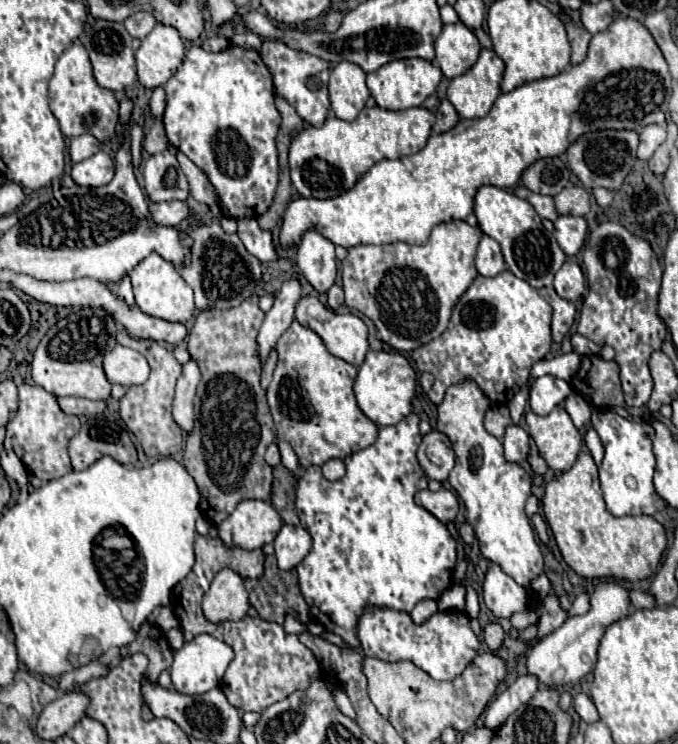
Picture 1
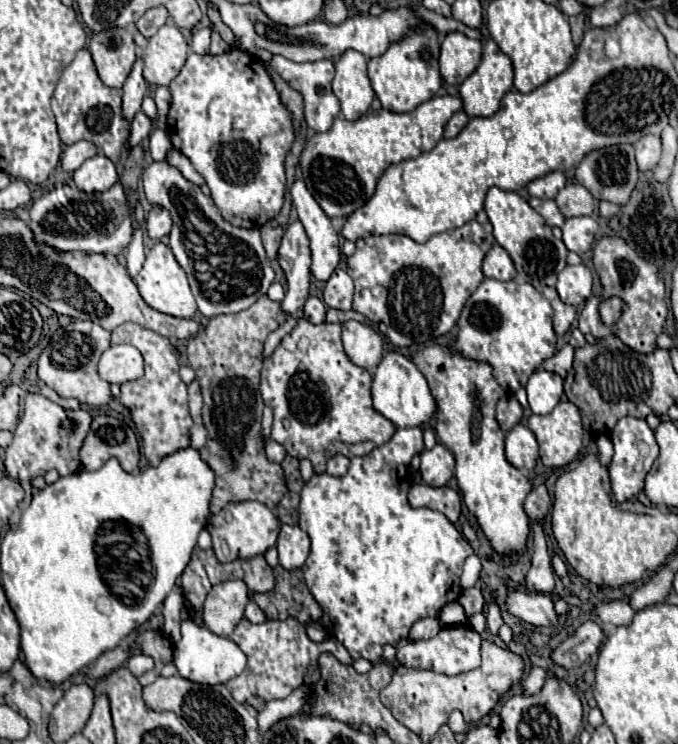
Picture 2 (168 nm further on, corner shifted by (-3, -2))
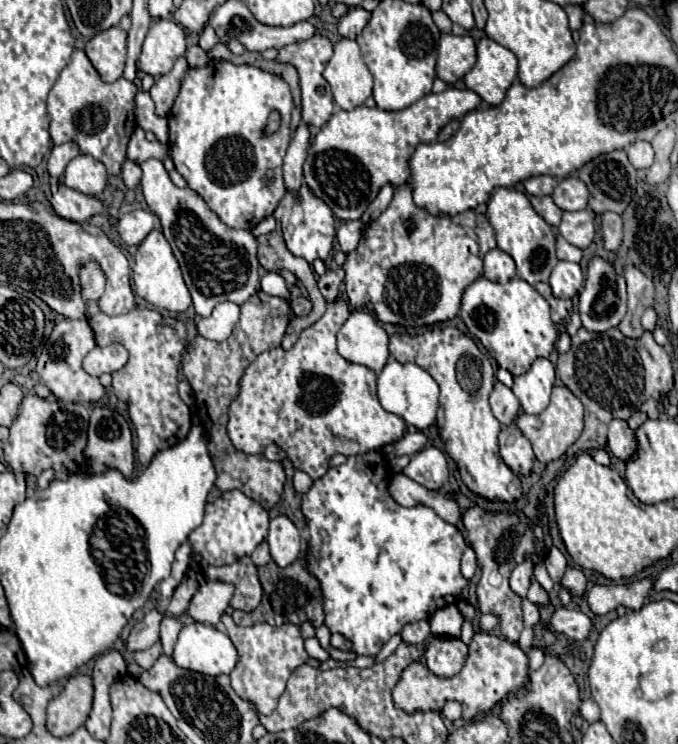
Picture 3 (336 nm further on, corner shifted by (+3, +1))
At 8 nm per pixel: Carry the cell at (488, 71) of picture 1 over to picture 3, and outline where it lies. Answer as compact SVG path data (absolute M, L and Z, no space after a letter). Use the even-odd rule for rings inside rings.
M482 38L477 42L476 51L476 64L464 76L464 82L484 102L498 106L504 100L510 84L516 80L518 58L490 38Z

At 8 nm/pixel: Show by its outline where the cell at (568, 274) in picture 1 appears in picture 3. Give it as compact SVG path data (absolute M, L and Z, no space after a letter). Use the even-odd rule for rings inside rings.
M558 262L550 274L550 286L556 298L574 298L584 284L584 272L580 264Z

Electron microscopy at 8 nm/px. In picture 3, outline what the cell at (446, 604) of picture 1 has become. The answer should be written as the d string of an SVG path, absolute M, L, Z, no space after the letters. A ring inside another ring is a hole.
M454 604L448 608L440 608L440 612L434 612L430 618L430 632L434 636L442 638L460 638L460 628L462 628L462 616Z

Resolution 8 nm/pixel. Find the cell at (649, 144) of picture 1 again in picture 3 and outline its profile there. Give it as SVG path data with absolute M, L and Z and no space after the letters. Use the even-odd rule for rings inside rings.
M636 140L632 142L628 148L626 148L626 154L632 162L632 166L636 170L646 170L652 166L652 160L654 160L654 152L652 152L652 146L644 140Z

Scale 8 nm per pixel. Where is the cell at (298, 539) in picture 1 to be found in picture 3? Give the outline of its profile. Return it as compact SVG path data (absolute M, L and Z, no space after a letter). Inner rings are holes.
M276 516L274 520L270 520L268 544L272 560L282 568L292 564L302 554L300 530L292 524L288 516Z

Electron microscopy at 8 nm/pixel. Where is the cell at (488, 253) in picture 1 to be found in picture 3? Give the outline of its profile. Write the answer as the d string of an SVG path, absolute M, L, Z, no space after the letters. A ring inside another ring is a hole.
M494 248L484 256L484 276L492 282L508 282L516 276L516 264L506 252Z

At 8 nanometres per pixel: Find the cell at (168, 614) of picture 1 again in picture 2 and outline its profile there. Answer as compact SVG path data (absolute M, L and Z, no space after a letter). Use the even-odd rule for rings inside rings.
M182 621L182 639L174 647L174 665L178 675L188 681L200 685L220 685L244 671L246 655L232 639L220 637L206 627L198 627L194 621Z

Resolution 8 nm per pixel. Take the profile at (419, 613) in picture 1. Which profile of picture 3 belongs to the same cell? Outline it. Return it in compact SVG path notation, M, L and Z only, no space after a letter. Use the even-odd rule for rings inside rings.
M427 620L406 624L402 630L402 640L410 644L424 644L430 636L430 625Z

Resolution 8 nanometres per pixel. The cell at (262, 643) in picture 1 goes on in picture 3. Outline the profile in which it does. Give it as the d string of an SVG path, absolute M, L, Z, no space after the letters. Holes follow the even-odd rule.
M228 614L222 616L222 624L226 626L226 632L240 654L240 662L230 674L234 692L242 700L254 702L260 714L264 714L264 716L272 714L272 710L278 704L280 694L284 692L284 684L286 684L288 676L292 674L292 670L308 660L308 654L304 650L304 640L300 636L298 626L294 626L294 624L270 626L266 622L260 622L260 624L242 628L242 626L236 626L232 616L228 616Z

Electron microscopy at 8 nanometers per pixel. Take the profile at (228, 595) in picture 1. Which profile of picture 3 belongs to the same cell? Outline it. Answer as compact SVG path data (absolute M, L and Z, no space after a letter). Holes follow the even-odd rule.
M206 582L198 588L198 592L192 596L188 614L202 624L216 626L228 608L232 598L232 584L224 582Z

